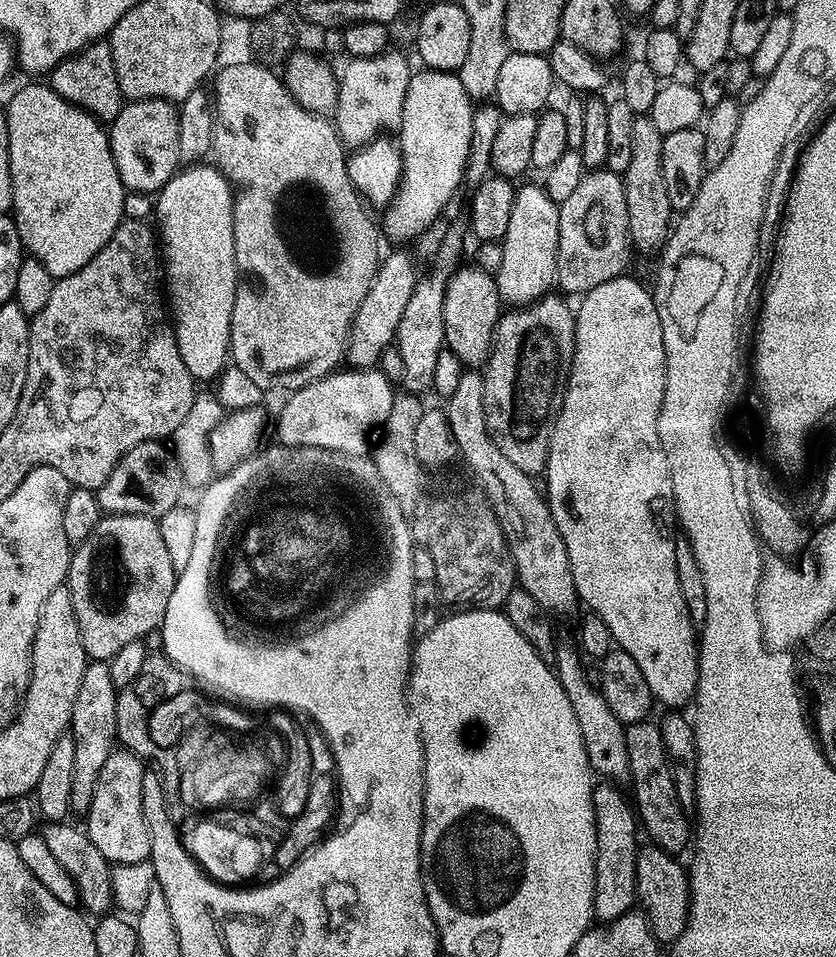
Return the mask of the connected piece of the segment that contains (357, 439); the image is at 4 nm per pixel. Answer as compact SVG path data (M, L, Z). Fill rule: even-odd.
M379 367L374 368L352 368L351 370L347 370L348 372L344 372L345 370L337 370L330 373L329 376L323 376L322 378L318 378L314 382L310 382L306 386L302 386L301 388L295 389L291 393L292 396L288 401L285 402L284 405L280 408L280 417L275 417L274 420L274 428L276 424L276 437L275 439L279 441L281 444L285 444L286 446L314 446L315 448L321 448L322 450L334 450L335 452L344 452L348 456L354 456L357 458L363 457L365 453L364 451L368 448L368 435L371 434L372 428L379 429L384 423L388 420L388 415L390 414L390 406L394 406L394 398L398 394L397 389L394 387L391 382L386 378L386 374L382 374L380 372Z

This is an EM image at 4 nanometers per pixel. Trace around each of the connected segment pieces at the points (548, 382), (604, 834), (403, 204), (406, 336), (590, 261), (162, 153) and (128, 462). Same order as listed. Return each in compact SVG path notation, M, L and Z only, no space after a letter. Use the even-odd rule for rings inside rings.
M549 294L532 304L505 311L496 324L492 352L482 368L488 432L498 450L502 450L518 470L531 477L547 469L550 438L574 358L576 318L573 305L563 299L568 301L563 295Z
M600 782L592 789L592 805L596 819L596 877L594 878L594 910L592 914L600 922L616 920L622 914L633 911L634 905L637 903L636 853L638 839L636 840L636 828L638 832L638 817L629 793L625 789L624 793L620 788L623 787L612 782Z
M413 71L406 86L406 102L402 106L402 118L398 129L398 147L403 162L400 184L391 203L383 209L382 232L392 240L412 240L420 236L440 215L452 200L456 191L460 192L464 183L467 154L470 151L471 116L474 109L472 97L466 94L459 75L454 72Z
M463 221L452 223L444 232L435 252L428 272L417 279L414 292L405 307L401 321L398 324L394 346L405 362L405 377L403 389L411 395L423 395L431 391L434 380L435 362L438 354L445 347L445 318L443 307L445 305L445 290L449 279L461 265L464 250L464 236L468 230Z
M607 168L586 172L582 181L578 182L577 189L566 198L566 202L560 204L557 287L561 287L560 290L567 295L582 296L595 286L623 275L627 271L630 254L632 255L629 214L626 209L623 177Z
M134 100L110 122L108 141L118 166L120 180L129 192L159 193L164 183L176 175L178 154L178 108L171 100Z
M147 440L120 459L110 478L96 492L100 511L113 516L150 516L161 518L176 508L180 495L186 491L186 481L173 449L159 440Z

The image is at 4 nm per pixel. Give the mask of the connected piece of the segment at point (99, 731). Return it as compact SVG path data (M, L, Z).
M89 663L82 674L82 686L78 686L78 698L74 698L74 710L70 735L74 738L74 787L70 790L72 812L87 813L90 802L94 798L94 786L98 786L98 774L102 774L102 766L106 758L117 747L116 739L116 694L114 678L110 678L107 663Z

